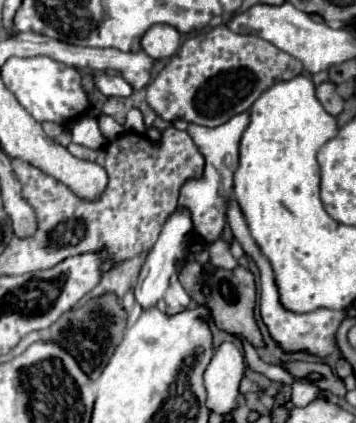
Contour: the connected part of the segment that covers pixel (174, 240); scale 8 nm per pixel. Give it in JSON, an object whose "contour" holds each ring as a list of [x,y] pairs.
{"contour":[[[176,210],[164,224],[162,232],[160,232],[160,238],[158,242],[154,244],[154,248],[148,252],[146,256],[146,262],[142,266],[142,272],[140,272],[140,278],[138,278],[138,286],[134,290],[134,298],[136,302],[146,310],[146,308],[152,308],[158,304],[158,300],[164,296],[166,288],[168,288],[168,280],[170,276],[176,272],[178,264],[182,262],[182,252],[184,252],[184,246],[190,238],[190,232],[192,232],[192,220],[190,220],[190,214],[186,210]]]}

